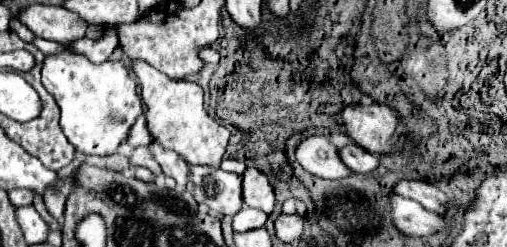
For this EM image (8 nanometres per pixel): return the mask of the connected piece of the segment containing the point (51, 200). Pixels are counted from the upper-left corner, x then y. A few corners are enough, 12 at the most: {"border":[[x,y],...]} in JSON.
{"border":[[48,190],[44,204],[58,222],[64,214],[64,194]]}

